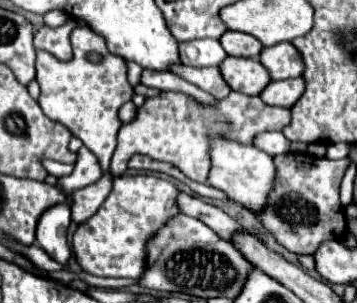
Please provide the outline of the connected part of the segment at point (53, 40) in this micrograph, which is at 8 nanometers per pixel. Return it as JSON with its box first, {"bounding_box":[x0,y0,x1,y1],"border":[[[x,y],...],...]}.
{"bounding_box":[33,18,84,62],"border":[[[70,18],[64,26],[60,28],[48,28],[48,26],[42,26],[38,30],[38,34],[34,35],[33,45],[36,50],[46,50],[50,52],[52,56],[56,56],[58,60],[62,62],[68,62],[72,58],[72,46],[70,46],[70,30],[76,26],[76,24],[84,24],[84,22],[78,22],[74,18]]]}

